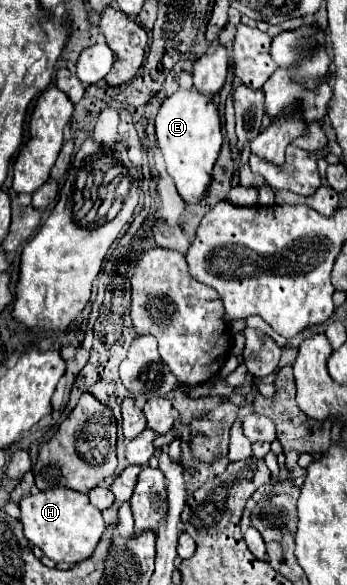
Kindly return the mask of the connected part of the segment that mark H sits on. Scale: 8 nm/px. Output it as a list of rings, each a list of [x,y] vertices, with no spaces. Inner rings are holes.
[[[54,487],[40,491],[36,495],[22,497],[20,521],[24,525],[24,535],[32,545],[40,547],[48,559],[56,563],[66,561],[70,565],[90,557],[106,529],[102,513],[90,505],[88,497],[66,487]]]

